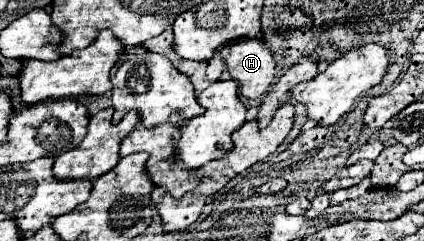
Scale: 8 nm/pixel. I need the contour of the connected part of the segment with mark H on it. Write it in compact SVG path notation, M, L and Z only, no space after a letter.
M258 38L226 44L220 50L232 80L238 82L242 96L262 96L274 80L274 58L270 46Z

